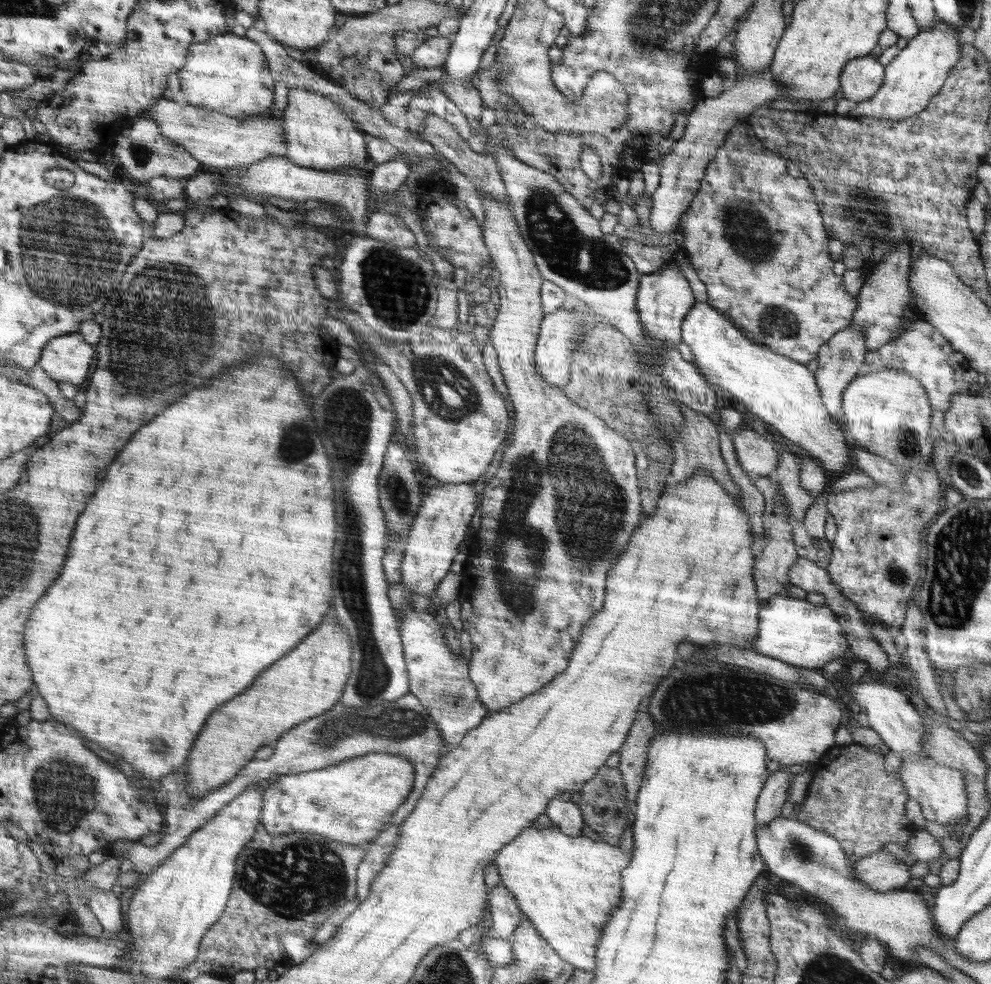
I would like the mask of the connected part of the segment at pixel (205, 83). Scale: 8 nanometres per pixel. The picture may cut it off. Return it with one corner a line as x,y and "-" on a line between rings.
222,33
215,38
196,43
188,64
178,71
180,90
189,105
224,113
236,118
266,114
274,98
274,82
270,65
261,46
246,36

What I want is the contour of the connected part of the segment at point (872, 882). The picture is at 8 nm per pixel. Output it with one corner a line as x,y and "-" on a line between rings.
885,849
857,860
853,869
857,879
876,892
903,888
912,877
909,866

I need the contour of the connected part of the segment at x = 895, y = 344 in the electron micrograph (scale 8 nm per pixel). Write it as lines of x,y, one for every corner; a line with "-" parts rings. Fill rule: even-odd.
919,317
904,325
896,340
890,340
888,344
868,351
865,362
873,370
894,369
918,379
925,388
931,408
942,412
950,408
951,398
965,388
966,383
962,378
964,372
970,368
967,358
961,352
954,351
950,342
936,328

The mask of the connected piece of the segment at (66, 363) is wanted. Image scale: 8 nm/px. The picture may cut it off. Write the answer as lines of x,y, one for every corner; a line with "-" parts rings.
78,332
59,336
48,343
39,364
52,380
78,385
86,380
92,358
94,348

